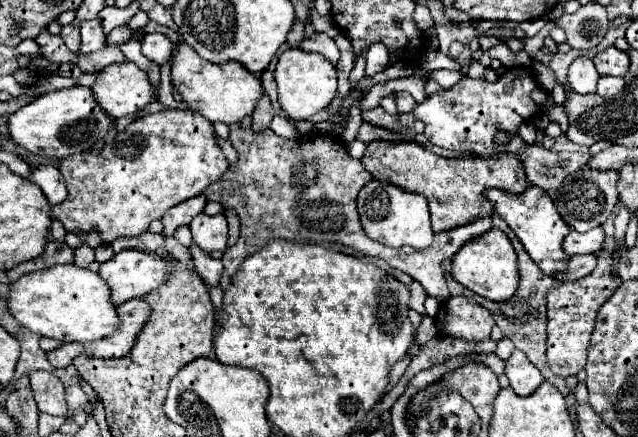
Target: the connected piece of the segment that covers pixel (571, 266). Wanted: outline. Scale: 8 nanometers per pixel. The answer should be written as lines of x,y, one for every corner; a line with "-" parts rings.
583,254
583,256
573,256
569,258
569,264
567,264
567,272
557,272
553,278
557,280
579,280
583,276
587,276
597,264
597,258
595,254

